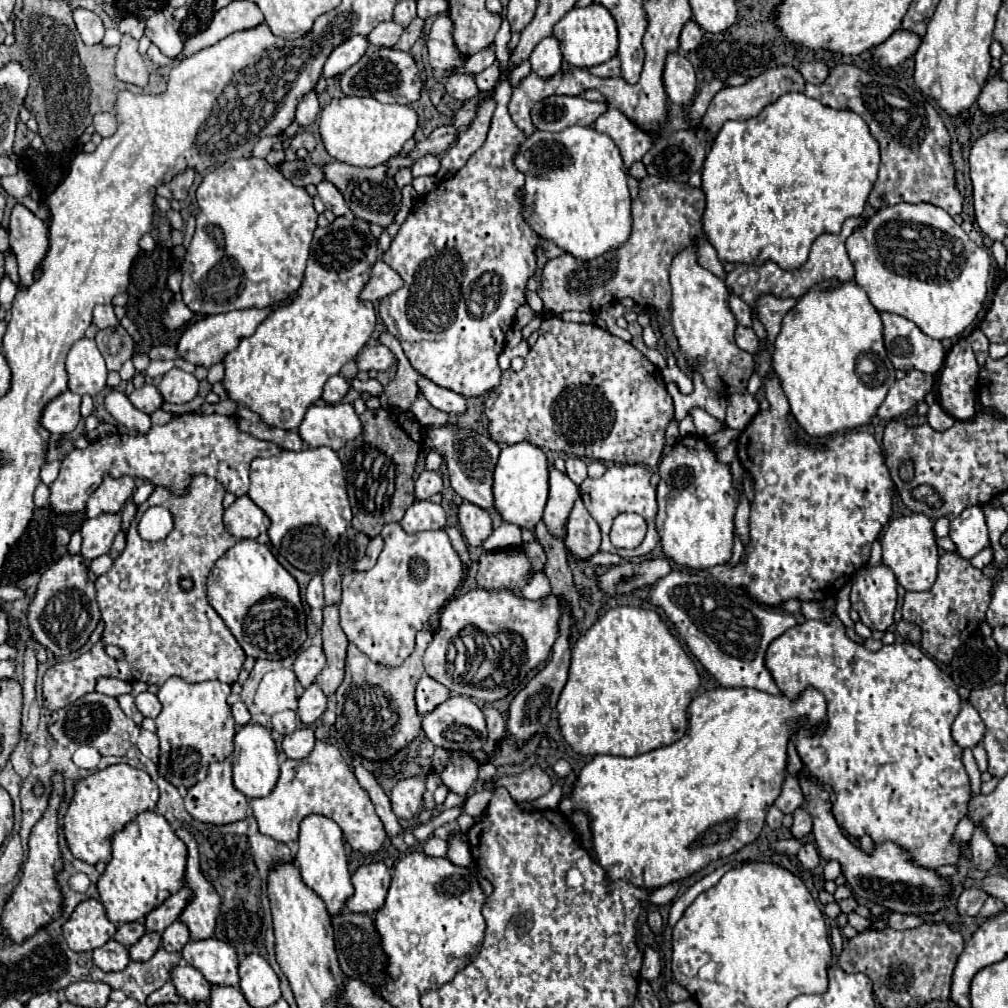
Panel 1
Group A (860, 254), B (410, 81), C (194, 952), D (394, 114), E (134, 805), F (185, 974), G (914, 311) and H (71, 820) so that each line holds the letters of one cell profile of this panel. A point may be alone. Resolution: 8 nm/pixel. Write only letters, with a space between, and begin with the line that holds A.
A G
B
C
D
E H
F

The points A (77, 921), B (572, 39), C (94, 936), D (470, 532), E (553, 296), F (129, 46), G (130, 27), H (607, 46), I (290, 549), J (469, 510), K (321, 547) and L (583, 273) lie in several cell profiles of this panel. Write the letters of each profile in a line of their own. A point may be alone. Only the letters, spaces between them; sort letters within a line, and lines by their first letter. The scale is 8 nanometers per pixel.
A C
B H
D J
E L
F
G
I K

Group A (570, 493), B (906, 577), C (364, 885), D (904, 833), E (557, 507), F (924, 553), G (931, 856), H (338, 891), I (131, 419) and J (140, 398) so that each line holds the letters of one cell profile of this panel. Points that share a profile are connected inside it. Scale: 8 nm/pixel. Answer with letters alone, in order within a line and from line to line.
A E
B F
C
D G
H
I
J

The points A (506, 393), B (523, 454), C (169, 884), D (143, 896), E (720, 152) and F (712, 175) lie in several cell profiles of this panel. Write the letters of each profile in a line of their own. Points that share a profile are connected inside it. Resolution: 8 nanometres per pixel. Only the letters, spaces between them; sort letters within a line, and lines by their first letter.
A
B
C D
E F

